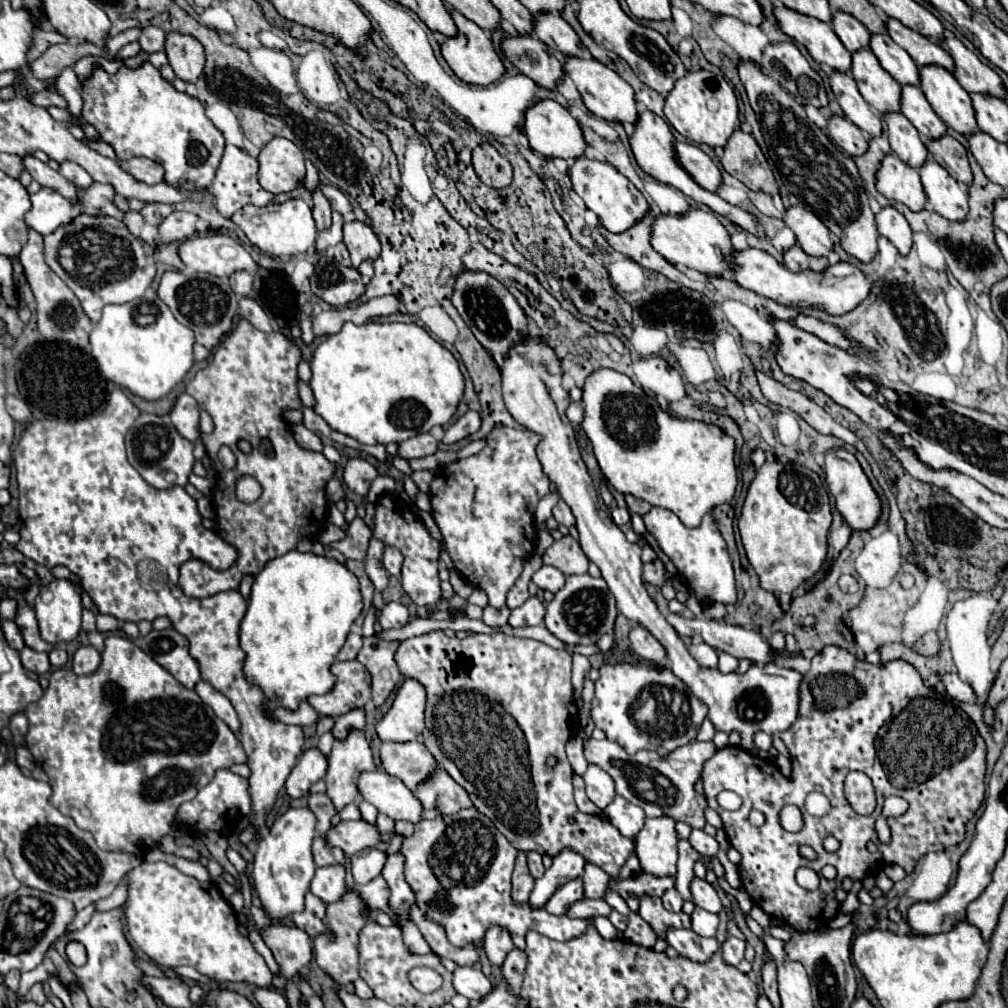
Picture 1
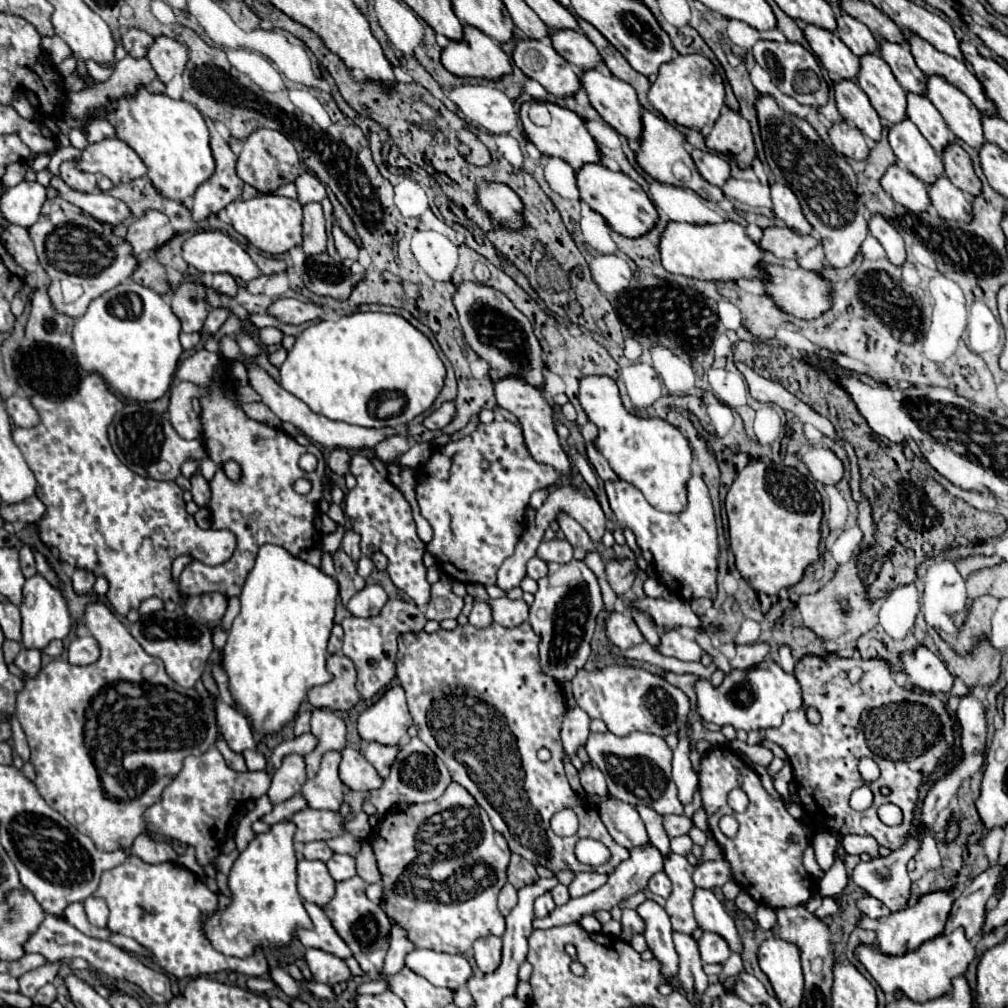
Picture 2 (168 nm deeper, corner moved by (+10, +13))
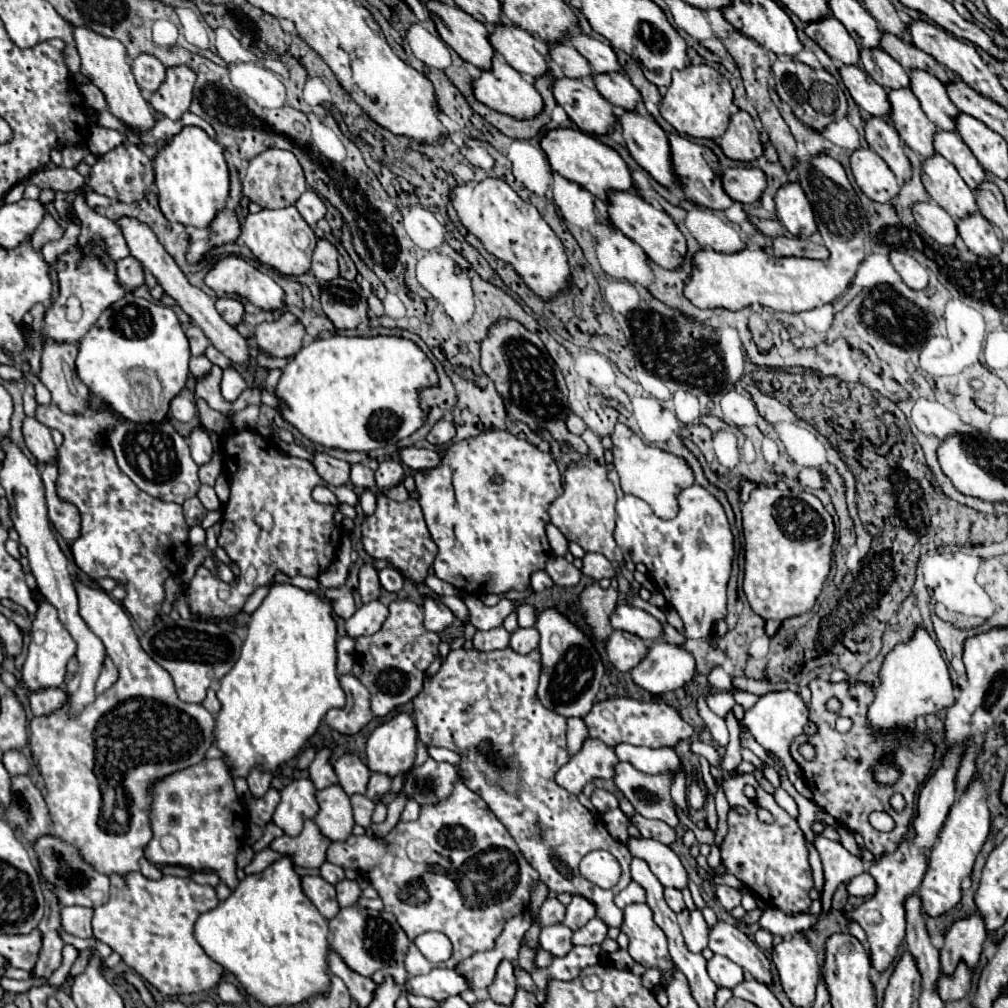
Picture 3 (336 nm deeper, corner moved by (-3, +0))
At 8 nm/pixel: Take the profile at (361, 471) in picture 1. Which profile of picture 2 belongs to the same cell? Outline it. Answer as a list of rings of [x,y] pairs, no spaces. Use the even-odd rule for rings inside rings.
[[[333,449],[329,459],[327,459],[327,465],[329,465],[329,469],[333,473],[347,475],[349,473],[349,465],[351,465],[351,455],[345,449]]]

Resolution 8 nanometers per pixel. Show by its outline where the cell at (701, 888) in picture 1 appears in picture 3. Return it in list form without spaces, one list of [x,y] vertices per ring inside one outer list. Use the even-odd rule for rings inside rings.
[[[716,922],[714,930],[709,932],[708,948],[714,954],[724,954],[736,964],[740,964],[744,970],[748,970],[758,982],[770,986],[772,984],[772,966],[770,960],[764,956],[764,952],[738,928]]]

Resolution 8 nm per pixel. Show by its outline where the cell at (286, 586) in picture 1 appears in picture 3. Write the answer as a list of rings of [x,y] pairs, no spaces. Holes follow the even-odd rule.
[[[290,584],[272,586],[252,614],[242,654],[234,668],[220,680],[216,696],[220,700],[220,712],[214,726],[214,746],[224,754],[222,760],[232,778],[246,778],[256,766],[260,772],[274,772],[280,764],[292,760],[318,730],[326,712],[346,704],[336,674],[336,624],[330,602]]]

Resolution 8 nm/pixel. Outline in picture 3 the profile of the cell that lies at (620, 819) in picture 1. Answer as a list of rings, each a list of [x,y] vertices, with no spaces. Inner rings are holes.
[[[630,838],[628,850],[632,856],[648,862],[650,870],[656,874],[664,888],[684,890],[688,888],[688,872],[684,870],[680,858],[672,852],[670,846],[664,846],[650,838]]]

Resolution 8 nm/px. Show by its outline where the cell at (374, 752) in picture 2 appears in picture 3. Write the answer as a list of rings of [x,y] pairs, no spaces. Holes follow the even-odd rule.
[[[372,774],[372,780],[368,780],[366,786],[366,796],[374,802],[380,802],[388,790],[390,790],[390,778],[386,778],[386,774]]]

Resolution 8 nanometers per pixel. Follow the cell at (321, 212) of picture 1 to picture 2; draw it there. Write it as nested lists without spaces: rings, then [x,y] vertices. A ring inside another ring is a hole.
[[[321,203],[303,205],[303,251],[307,255],[323,253],[327,245],[325,217]]]

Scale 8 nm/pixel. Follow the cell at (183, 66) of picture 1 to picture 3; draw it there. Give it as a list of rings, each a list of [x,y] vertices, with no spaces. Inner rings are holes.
[[[186,66],[168,68],[166,82],[160,86],[158,92],[150,96],[148,102],[158,114],[170,120],[180,120],[190,106],[194,82],[196,82],[196,74],[190,68]]]

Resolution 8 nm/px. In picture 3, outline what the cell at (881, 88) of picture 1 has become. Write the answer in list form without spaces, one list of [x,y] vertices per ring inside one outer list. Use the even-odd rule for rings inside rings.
[[[910,88],[890,90],[890,104],[892,104],[892,124],[898,130],[900,138],[922,158],[930,158],[936,154],[934,150],[934,134],[936,126],[924,114],[918,98],[912,94]]]

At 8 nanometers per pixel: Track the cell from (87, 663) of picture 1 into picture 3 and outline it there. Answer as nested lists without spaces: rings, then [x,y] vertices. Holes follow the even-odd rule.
[[[106,658],[106,660],[104,660],[104,666],[102,666],[102,670],[100,670],[100,678],[98,678],[98,682],[96,682],[96,694],[106,692],[116,680],[118,680],[118,670],[116,670],[116,666],[112,664],[112,660]]]

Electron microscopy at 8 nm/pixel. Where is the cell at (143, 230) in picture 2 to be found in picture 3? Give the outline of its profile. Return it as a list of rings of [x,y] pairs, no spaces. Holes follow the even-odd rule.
[[[132,256],[118,260],[116,270],[118,270],[118,282],[122,282],[126,290],[134,290],[144,284],[144,268]]]

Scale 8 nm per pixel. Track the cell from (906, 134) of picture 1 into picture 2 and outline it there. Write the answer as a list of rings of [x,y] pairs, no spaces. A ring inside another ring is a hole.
[[[909,117],[905,121],[899,121],[897,125],[891,125],[889,145],[899,163],[921,181],[933,183],[939,175],[943,175],[943,163],[939,155]]]

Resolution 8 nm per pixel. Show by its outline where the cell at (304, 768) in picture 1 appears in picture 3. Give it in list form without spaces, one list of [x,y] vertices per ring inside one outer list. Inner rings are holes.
[[[310,778],[292,780],[284,790],[280,804],[272,814],[272,822],[288,836],[298,836],[306,818],[314,818],[318,812],[316,788]]]

